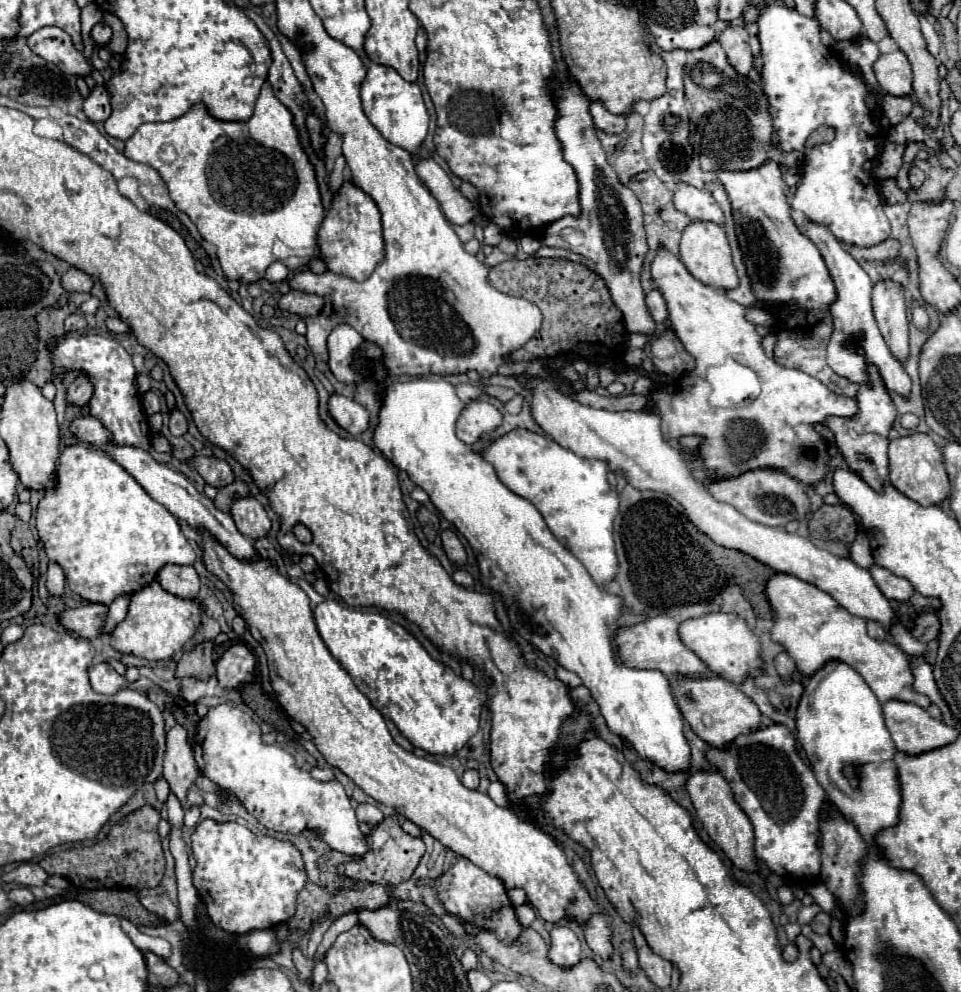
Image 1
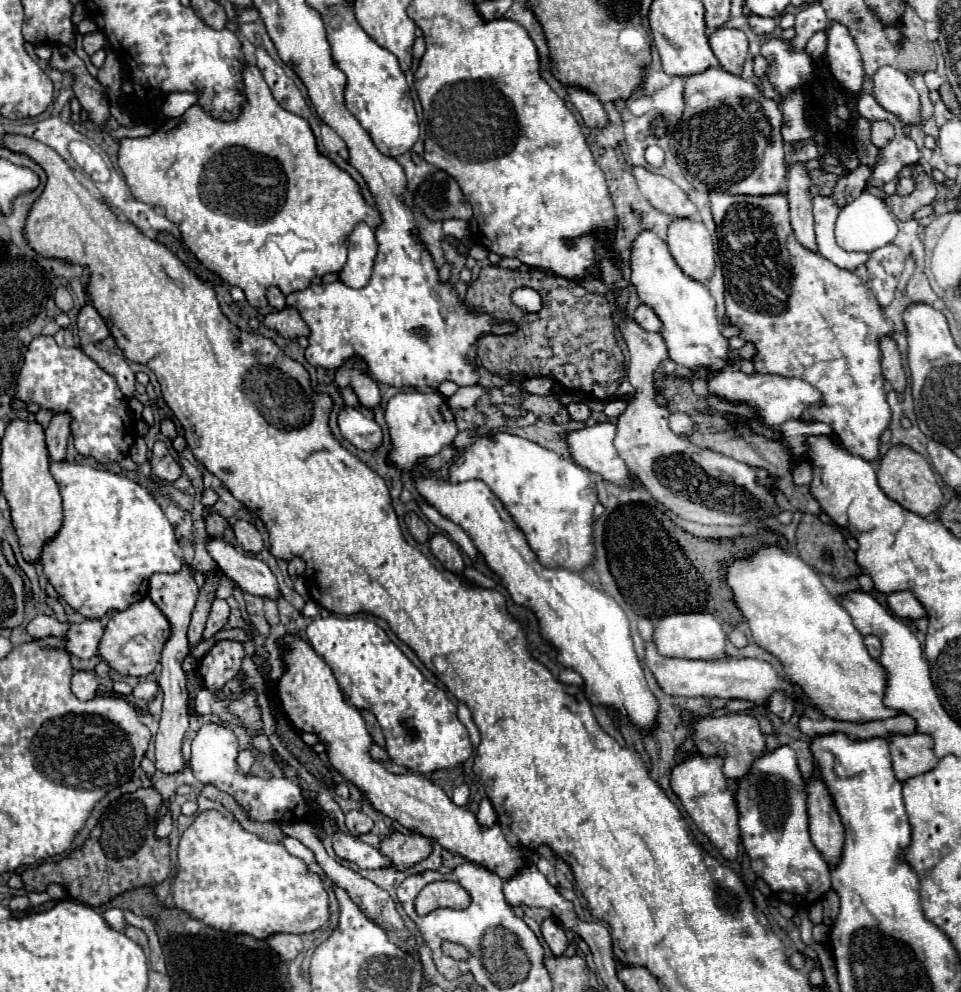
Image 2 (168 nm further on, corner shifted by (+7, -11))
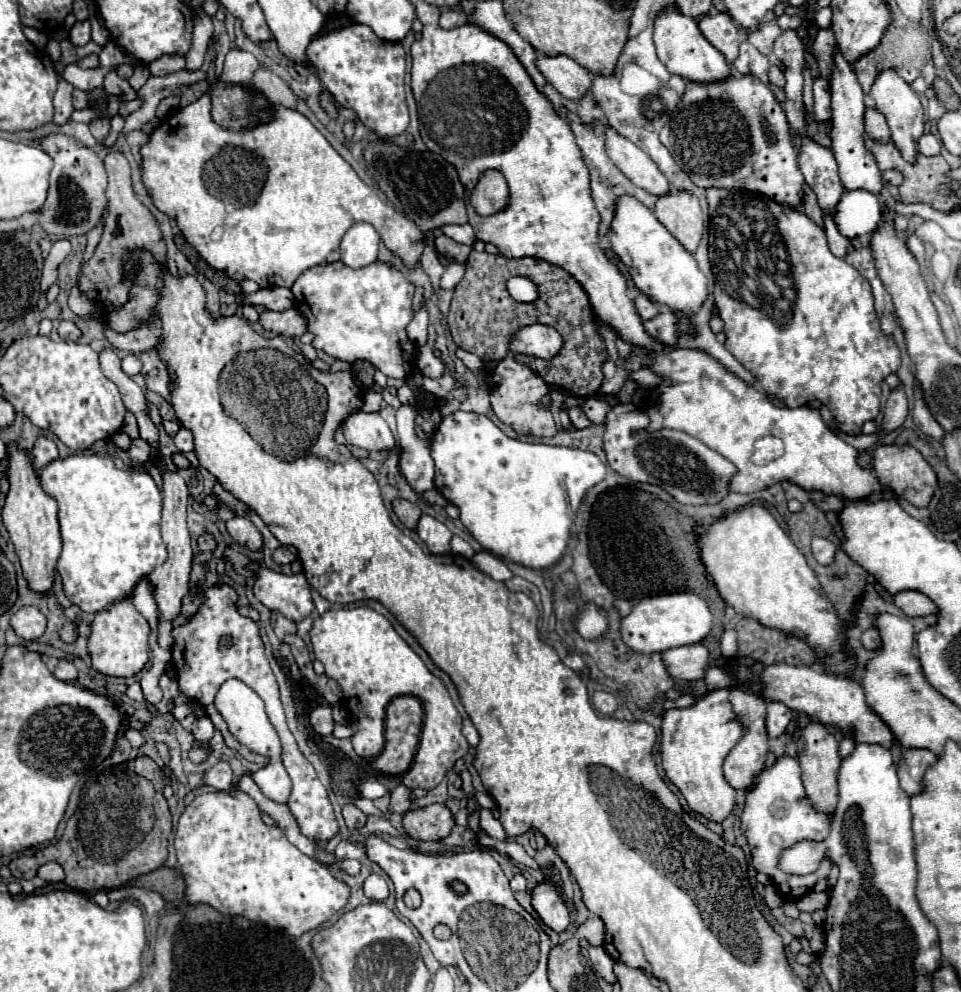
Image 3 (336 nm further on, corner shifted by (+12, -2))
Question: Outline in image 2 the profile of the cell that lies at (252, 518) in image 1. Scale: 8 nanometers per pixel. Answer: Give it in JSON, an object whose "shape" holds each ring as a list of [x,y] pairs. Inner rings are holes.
{"shape":[[[238,520],[234,524],[234,534],[236,534],[236,544],[244,550],[244,552],[260,552],[264,548],[264,540],[260,536],[260,532],[256,530],[254,524],[246,522],[246,520]]]}

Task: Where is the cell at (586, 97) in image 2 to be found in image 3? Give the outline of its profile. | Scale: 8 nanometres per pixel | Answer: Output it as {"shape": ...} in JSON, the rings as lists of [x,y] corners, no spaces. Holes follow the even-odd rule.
{"shape":[[[539,55],[537,57],[537,67],[543,73],[543,77],[567,99],[579,99],[585,95],[593,83],[591,73],[577,65],[571,57],[567,55]]]}

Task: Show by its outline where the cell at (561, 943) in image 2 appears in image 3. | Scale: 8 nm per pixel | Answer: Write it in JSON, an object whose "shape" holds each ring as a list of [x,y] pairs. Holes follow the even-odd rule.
{"shape":[[[551,865],[547,877],[531,889],[531,905],[539,913],[545,925],[557,933],[565,931],[569,925],[569,909],[561,897],[563,881],[559,871]]]}

